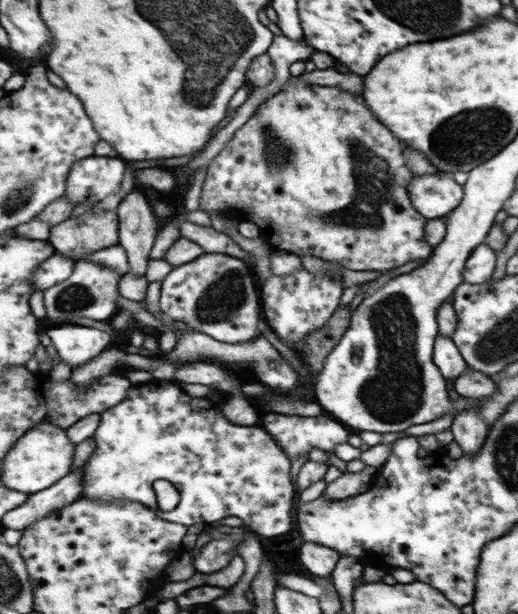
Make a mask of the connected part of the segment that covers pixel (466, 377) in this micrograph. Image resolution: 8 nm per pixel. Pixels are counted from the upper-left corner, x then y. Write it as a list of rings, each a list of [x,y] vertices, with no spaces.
[[[466,369],[453,381],[456,392],[465,398],[490,400],[498,392],[496,383],[490,376],[474,369]]]

